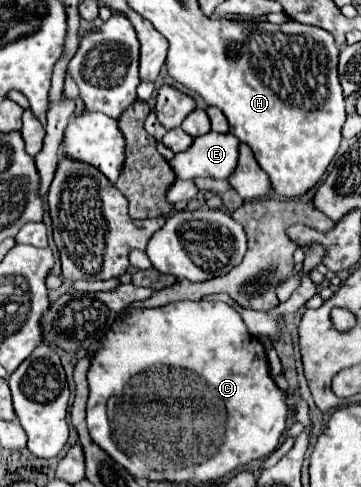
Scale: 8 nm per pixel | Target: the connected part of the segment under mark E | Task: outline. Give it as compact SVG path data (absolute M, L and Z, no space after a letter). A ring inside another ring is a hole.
M207 132L191 144L189 150L177 154L169 164L177 178L219 178L227 180L237 168L239 140L229 134Z

